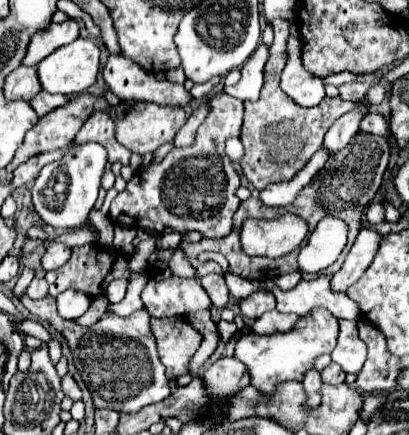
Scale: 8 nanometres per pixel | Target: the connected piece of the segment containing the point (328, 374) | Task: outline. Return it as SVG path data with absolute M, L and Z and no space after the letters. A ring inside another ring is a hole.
M331 362L331 364L329 364L321 374L323 374L323 382L325 382L325 384L339 386L339 384L345 382L345 372L343 372L341 366L335 364L335 362Z

